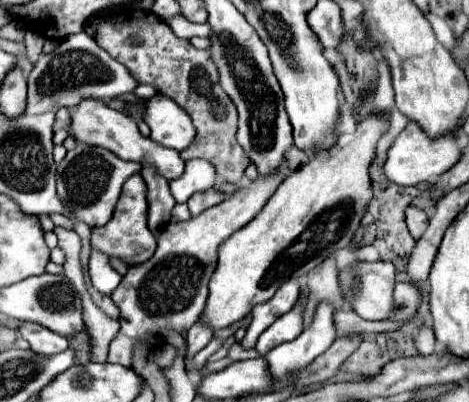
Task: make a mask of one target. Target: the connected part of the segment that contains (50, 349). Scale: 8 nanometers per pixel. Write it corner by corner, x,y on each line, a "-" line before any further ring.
20,322
18,332
24,340
30,342
30,348
36,354
58,354
70,346
64,336
56,336
54,332
48,332
48,328
34,322

